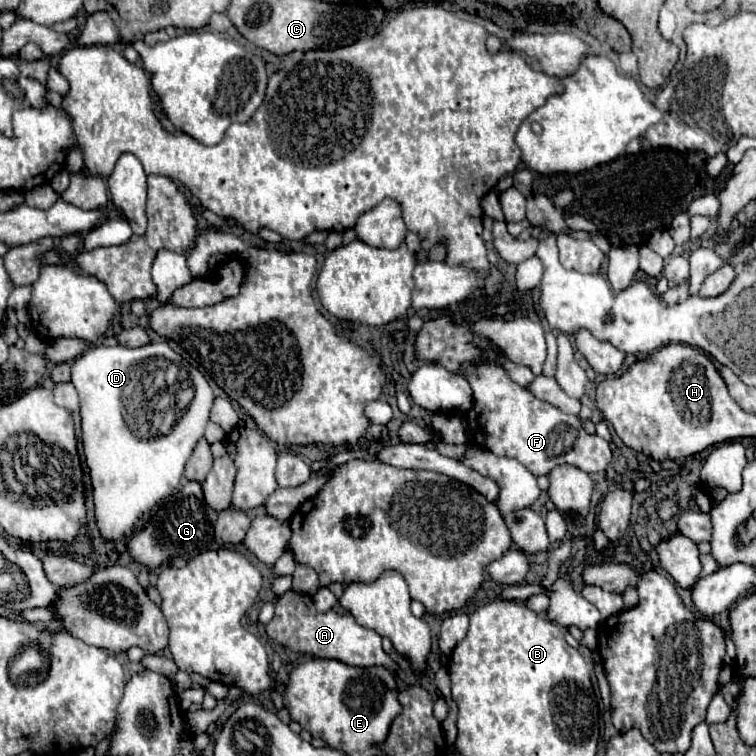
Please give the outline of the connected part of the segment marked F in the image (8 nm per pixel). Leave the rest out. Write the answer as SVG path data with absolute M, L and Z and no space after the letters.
M484 364L476 370L460 370L474 390L474 408L468 412L472 438L498 456L522 462L534 476L548 474L556 464L572 464L588 474L596 474L612 460L610 444L598 434L588 434L580 426L580 418L564 414L560 408L540 402L528 388L518 386L500 366Z

